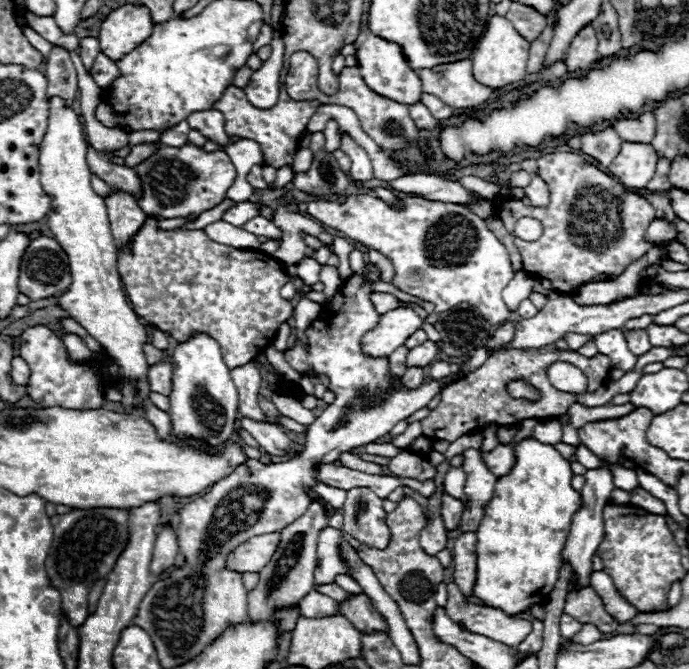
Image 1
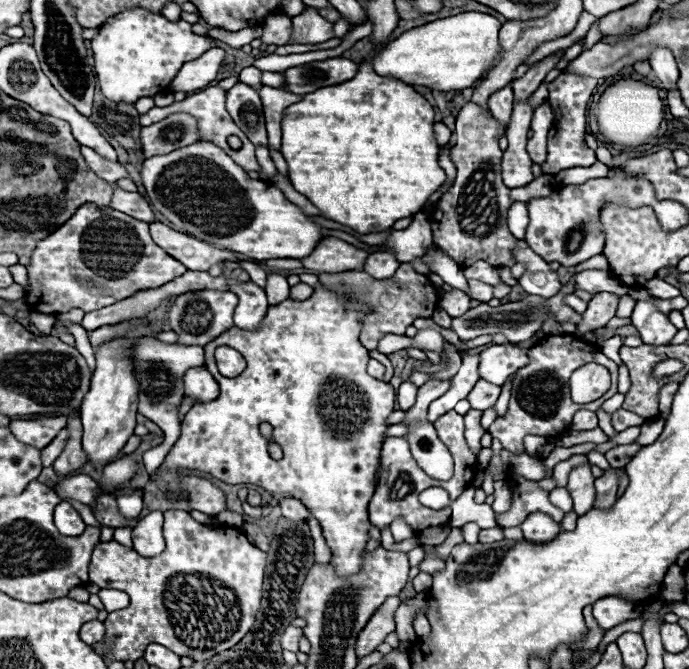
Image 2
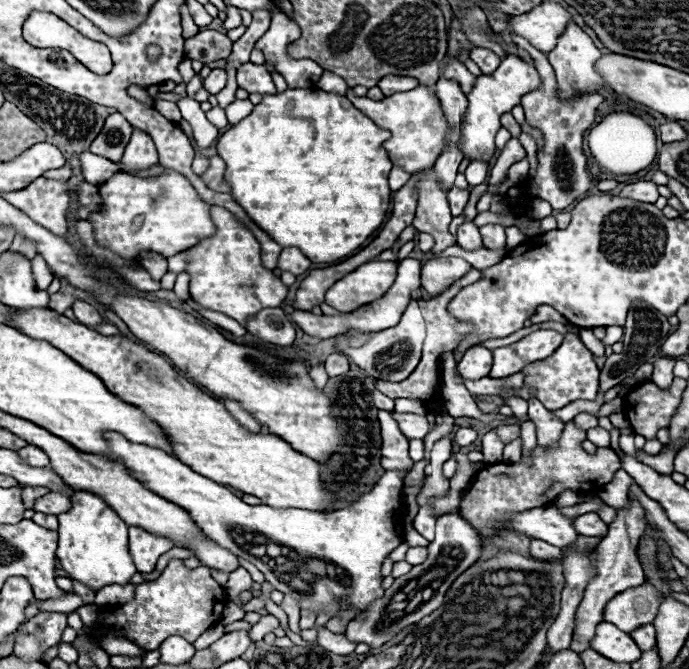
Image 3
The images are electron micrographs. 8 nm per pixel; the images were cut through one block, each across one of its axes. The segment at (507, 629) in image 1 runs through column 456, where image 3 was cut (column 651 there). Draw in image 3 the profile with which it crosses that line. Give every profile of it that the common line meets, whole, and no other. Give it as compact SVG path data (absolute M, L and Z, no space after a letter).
M650 584L624 590L606 604L604 622L618 626L622 632L632 632L654 620L658 604L660 594Z

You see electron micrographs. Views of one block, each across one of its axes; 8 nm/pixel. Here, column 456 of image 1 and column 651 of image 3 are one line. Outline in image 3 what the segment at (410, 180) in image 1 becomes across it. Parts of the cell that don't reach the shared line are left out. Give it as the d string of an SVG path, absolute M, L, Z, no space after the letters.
M642 180L642 182L634 182L634 184L624 186L624 190L622 190L618 196L620 196L620 198L632 198L632 200L638 200L638 202L654 204L660 194L658 194L654 182L644 182L644 180Z

